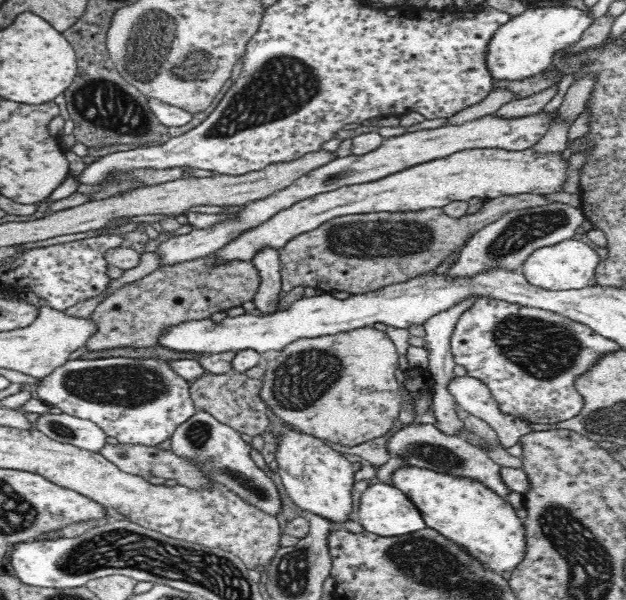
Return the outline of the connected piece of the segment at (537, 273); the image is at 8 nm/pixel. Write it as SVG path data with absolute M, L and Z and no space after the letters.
M568 239L552 246L543 246L534 250L523 262L521 270L527 282L546 290L582 289L590 286L590 280L595 278L596 266L600 257L588 244Z

